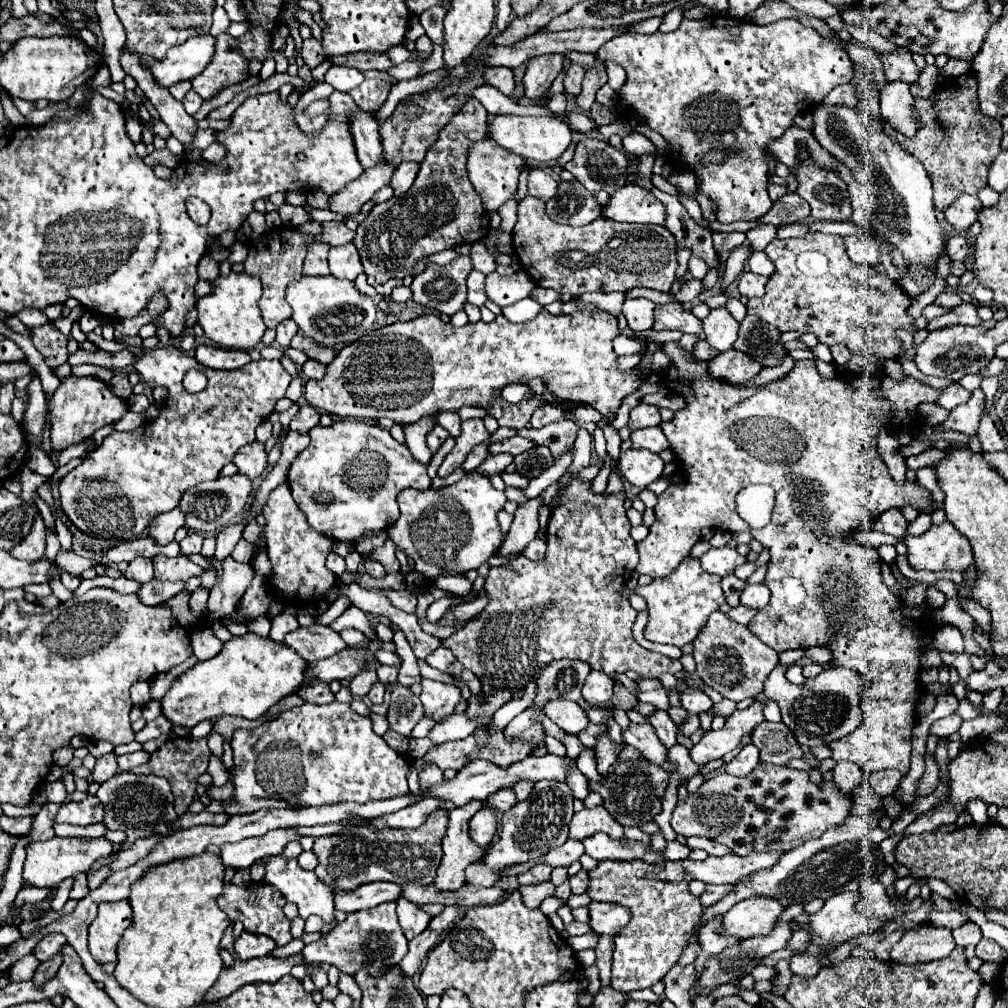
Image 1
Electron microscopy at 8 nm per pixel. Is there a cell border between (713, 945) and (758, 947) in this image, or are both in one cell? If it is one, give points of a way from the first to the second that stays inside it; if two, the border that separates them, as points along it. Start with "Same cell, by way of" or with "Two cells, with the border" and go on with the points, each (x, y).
Two cells, with the border (704, 971), (707, 970), (710, 959), (715, 958), (716, 955), (720, 955), (721, 952), (733, 946), (737, 946), (737, 944), (741, 943), (742, 939)

